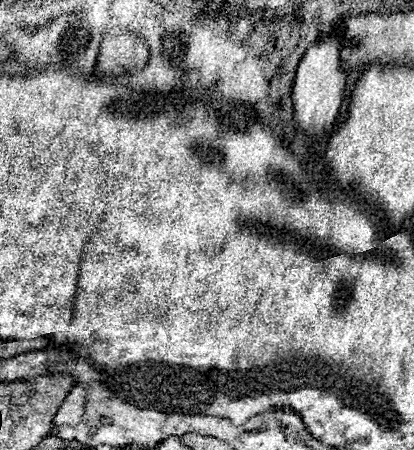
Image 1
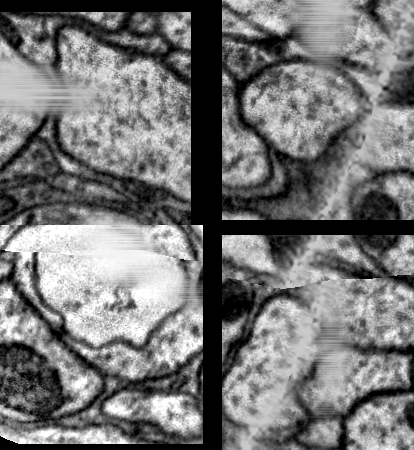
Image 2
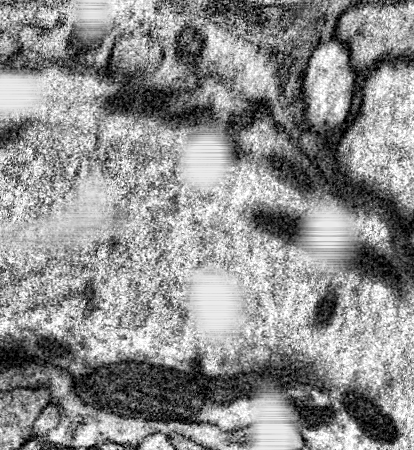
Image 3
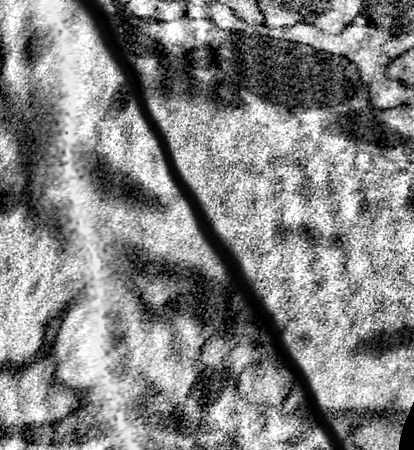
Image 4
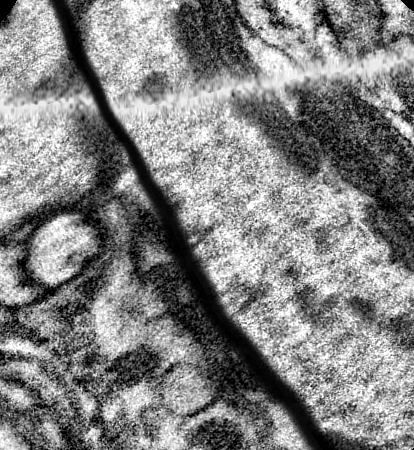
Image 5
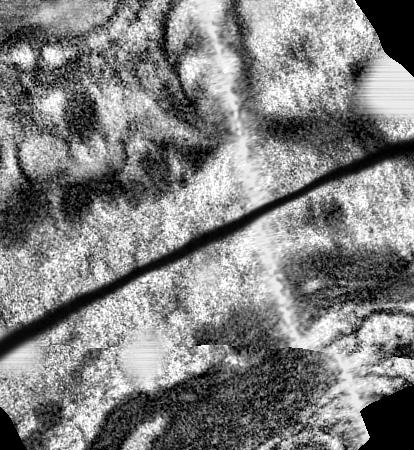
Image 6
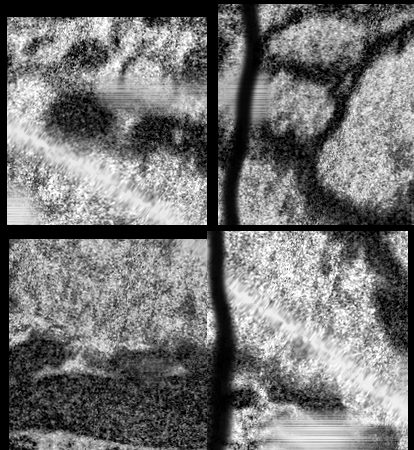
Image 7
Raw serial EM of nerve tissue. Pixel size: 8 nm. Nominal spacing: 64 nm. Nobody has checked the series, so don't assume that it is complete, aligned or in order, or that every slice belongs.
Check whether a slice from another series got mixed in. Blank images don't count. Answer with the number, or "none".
2

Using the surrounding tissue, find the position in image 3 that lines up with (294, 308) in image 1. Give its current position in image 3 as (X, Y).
(280, 313)

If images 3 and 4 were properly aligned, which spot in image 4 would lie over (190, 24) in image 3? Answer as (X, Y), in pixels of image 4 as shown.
(202, 411)

